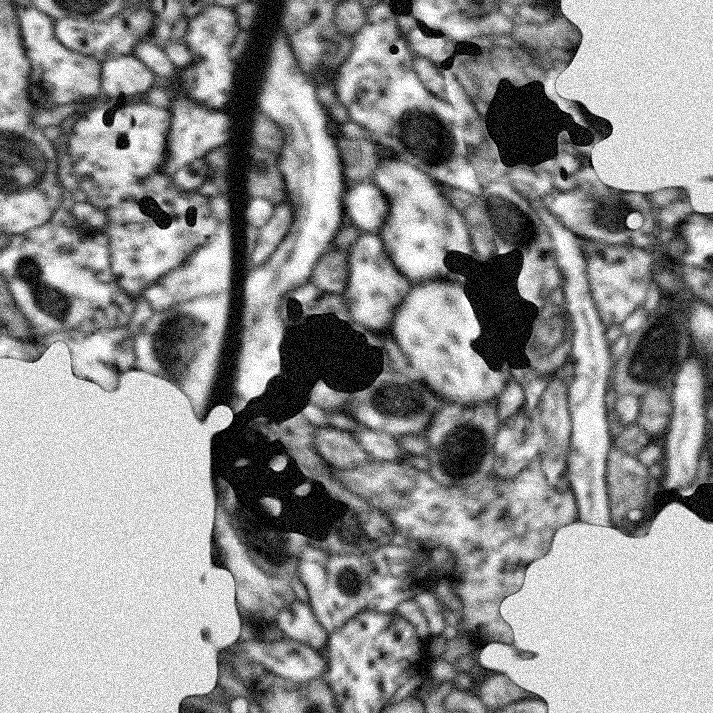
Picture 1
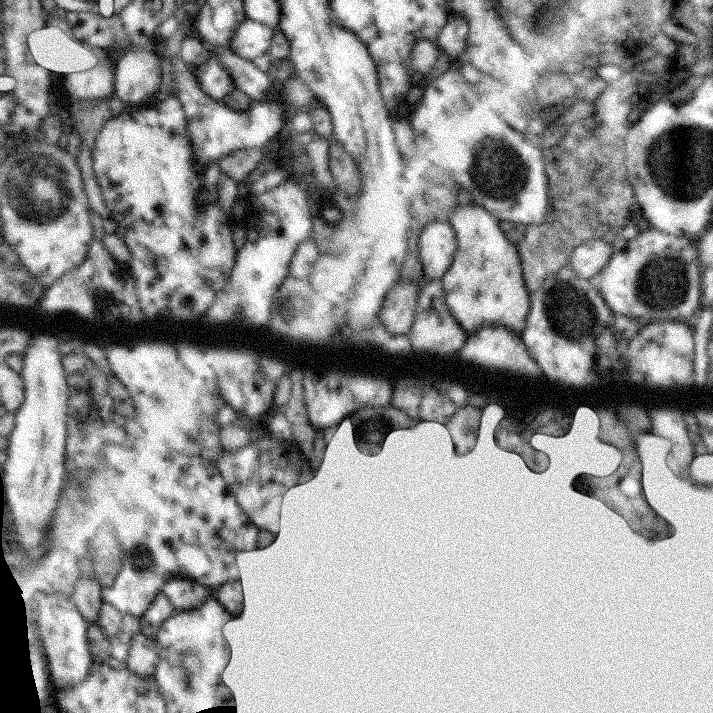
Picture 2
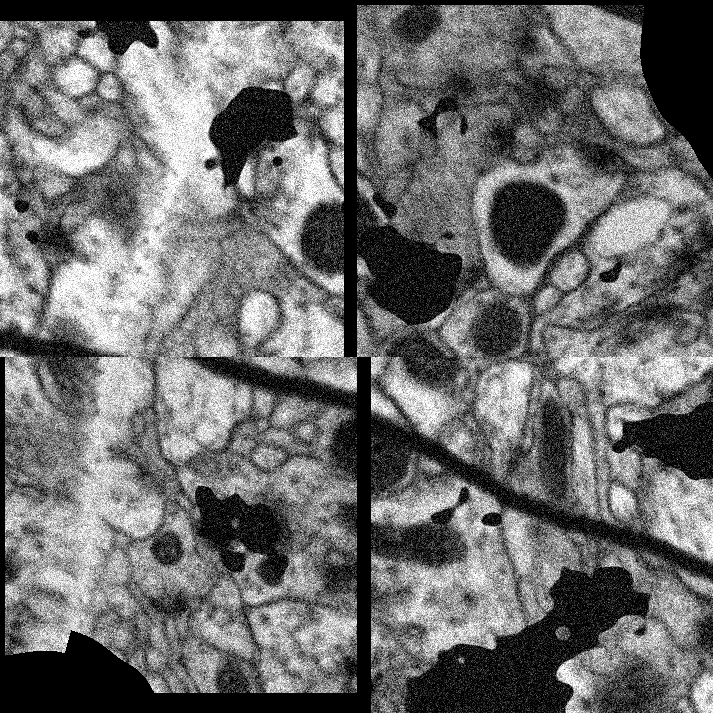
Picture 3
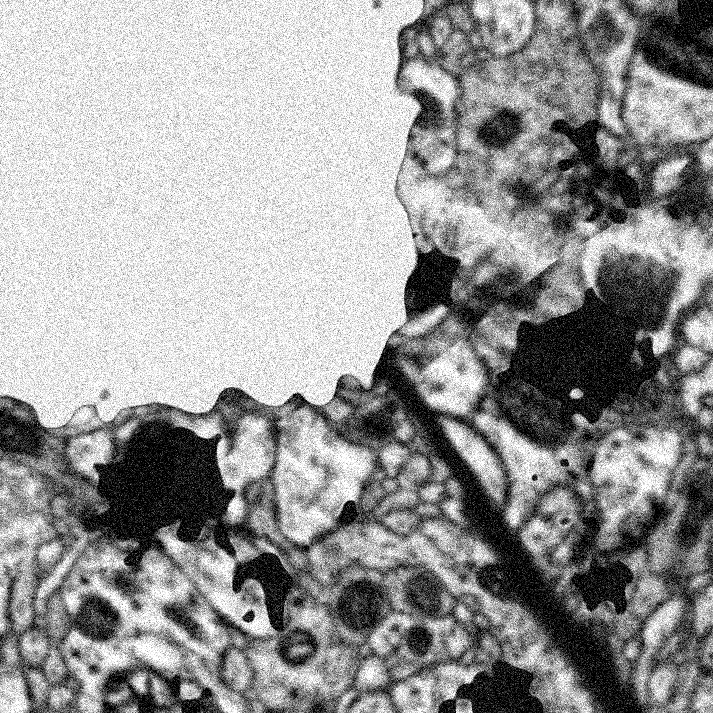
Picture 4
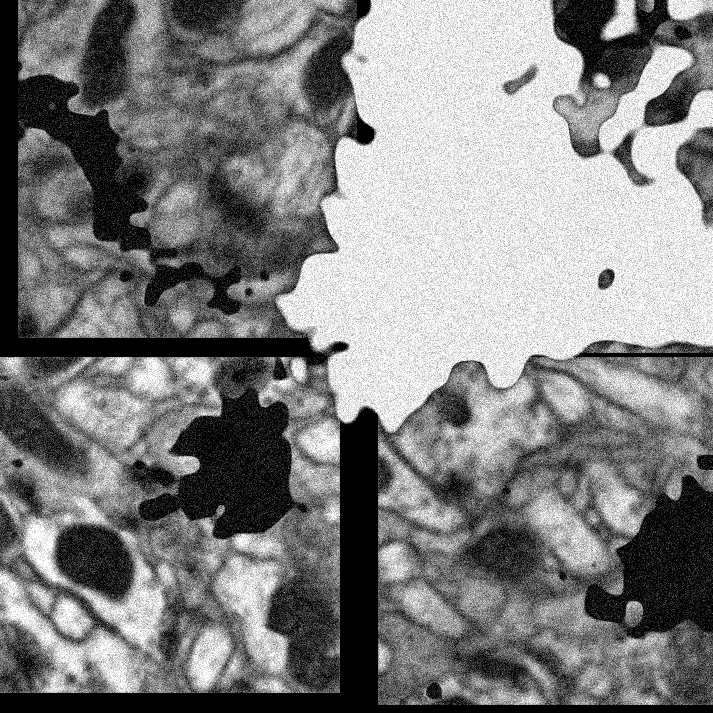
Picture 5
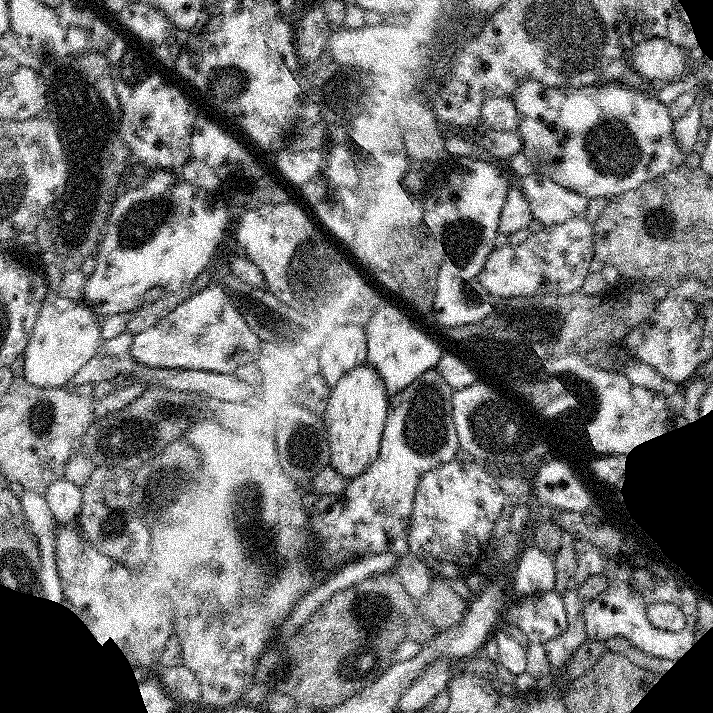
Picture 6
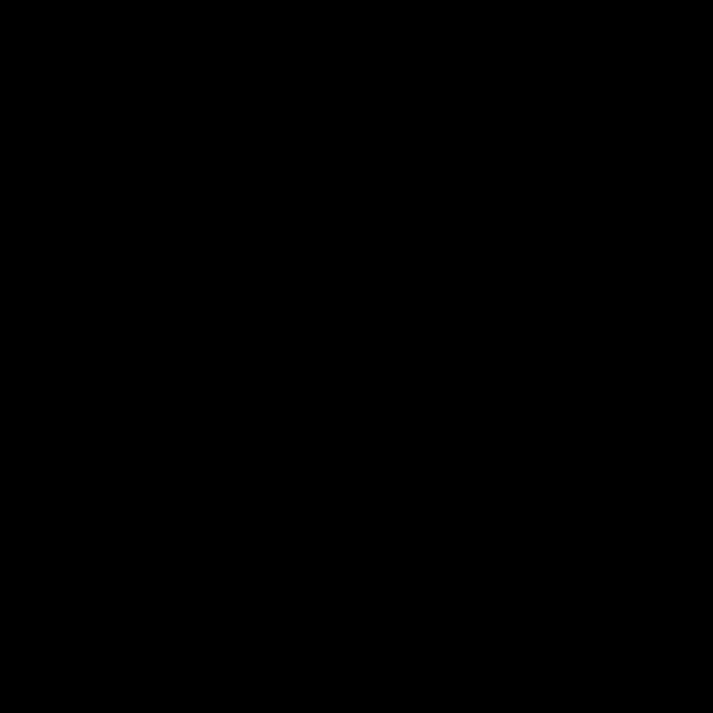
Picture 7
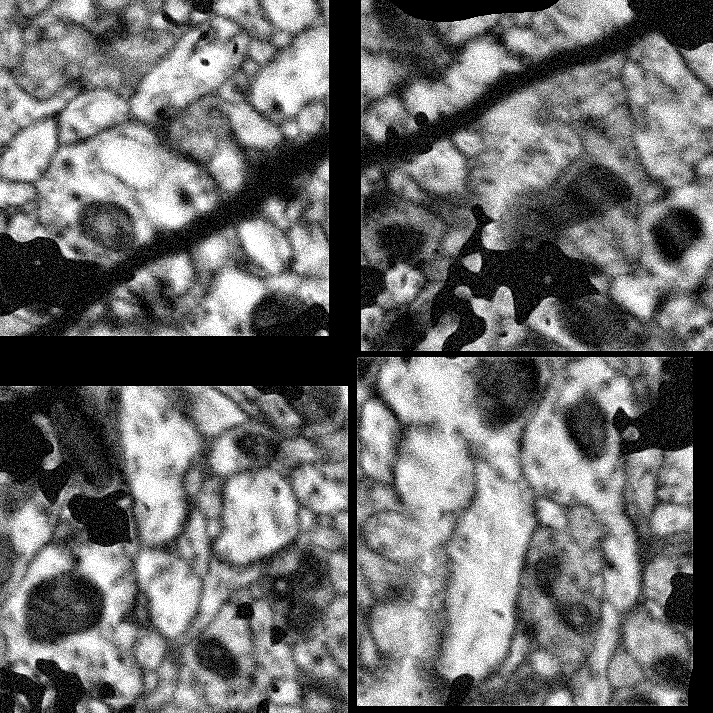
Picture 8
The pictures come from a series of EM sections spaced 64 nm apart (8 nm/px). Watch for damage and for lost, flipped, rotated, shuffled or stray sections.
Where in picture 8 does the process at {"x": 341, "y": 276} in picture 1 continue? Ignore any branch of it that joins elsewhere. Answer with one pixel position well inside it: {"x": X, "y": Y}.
{"x": 313, "y": 255}

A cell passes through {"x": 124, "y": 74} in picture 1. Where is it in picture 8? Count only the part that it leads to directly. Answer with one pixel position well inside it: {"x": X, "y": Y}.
{"x": 94, "y": 111}

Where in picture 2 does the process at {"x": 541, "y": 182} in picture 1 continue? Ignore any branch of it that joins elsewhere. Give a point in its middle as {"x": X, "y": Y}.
{"x": 588, "y": 259}

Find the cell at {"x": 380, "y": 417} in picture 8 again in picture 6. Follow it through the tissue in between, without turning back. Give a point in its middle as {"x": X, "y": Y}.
{"x": 347, "y": 348}

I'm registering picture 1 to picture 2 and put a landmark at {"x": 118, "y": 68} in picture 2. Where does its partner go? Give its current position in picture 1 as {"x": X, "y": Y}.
{"x": 103, "y": 73}

